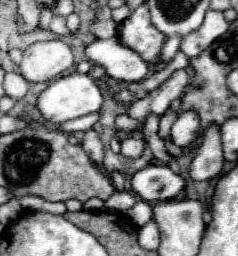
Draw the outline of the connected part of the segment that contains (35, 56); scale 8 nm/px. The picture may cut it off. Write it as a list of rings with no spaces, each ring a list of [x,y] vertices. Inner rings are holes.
[[[47,40],[31,44],[23,52],[21,74],[31,82],[47,82],[59,78],[73,66],[73,52],[63,40]]]

